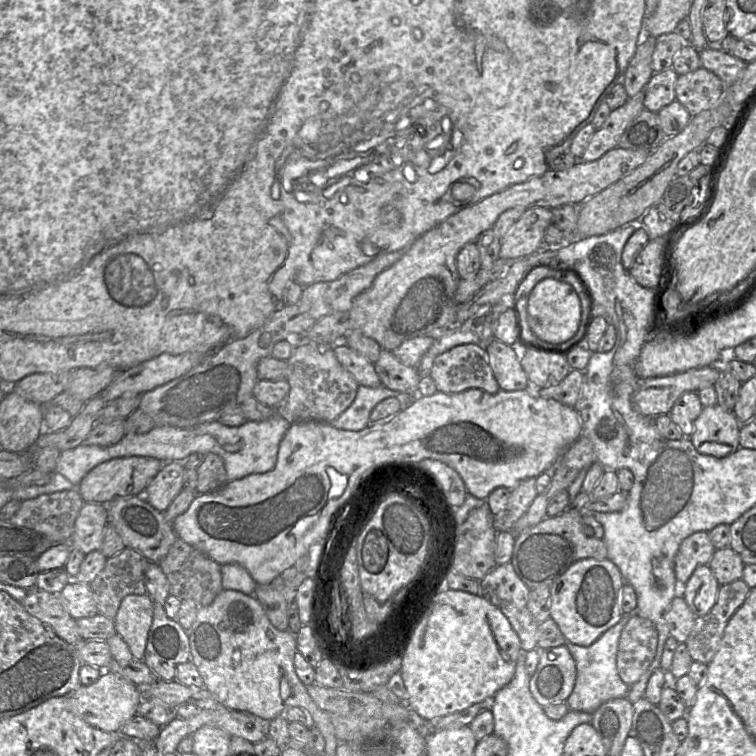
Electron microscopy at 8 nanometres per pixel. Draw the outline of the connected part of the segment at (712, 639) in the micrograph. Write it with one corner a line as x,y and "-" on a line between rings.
743,579
720,586
715,605
707,614
696,616
685,642
693,661
710,663
730,618
744,603
751,589

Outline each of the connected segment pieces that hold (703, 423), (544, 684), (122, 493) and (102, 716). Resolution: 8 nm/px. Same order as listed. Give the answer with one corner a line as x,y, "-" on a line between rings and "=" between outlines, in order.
718,404
706,406
694,421
689,438
699,453
725,457
740,448
740,427
732,411
724,410
=
566,645
539,650
539,662
530,677
529,690
541,707
565,702
576,682
576,664
=
143,456
114,458
89,471
76,489
85,503
108,505
117,498
133,497
146,489
165,463
167,462
=
103,671
93,684
79,685
67,695
74,700
75,714
86,723
105,732
117,733
120,733
122,726
136,715
138,704
141,701
134,683
109,671

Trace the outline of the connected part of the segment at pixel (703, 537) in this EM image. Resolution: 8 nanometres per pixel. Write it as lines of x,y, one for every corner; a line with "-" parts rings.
695,532
685,538
674,559
678,583
685,584
697,566
709,564
715,550
708,532

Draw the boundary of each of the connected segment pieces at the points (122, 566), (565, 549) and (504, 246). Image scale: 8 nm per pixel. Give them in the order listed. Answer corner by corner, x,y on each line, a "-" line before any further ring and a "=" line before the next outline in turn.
129,547
107,558
103,570
89,584
98,614
114,620
126,596
148,594
145,571
149,562
142,554
=
567,508
554,517
545,517
537,525
516,534
511,563
520,579
529,589
551,587
573,563
585,559
608,559
606,545
602,539
584,533
582,512
=
535,206
526,209
500,239
499,258
515,261
542,250
544,233
552,224
552,217
550,208

